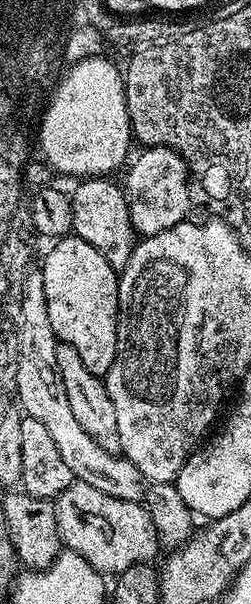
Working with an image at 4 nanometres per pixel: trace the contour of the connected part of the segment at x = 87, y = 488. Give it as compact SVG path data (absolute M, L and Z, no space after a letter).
M74 480L53 502L64 549L74 550L103 576L122 574L140 562L152 563L159 551L159 535L151 516L139 504L115 500L91 484Z

